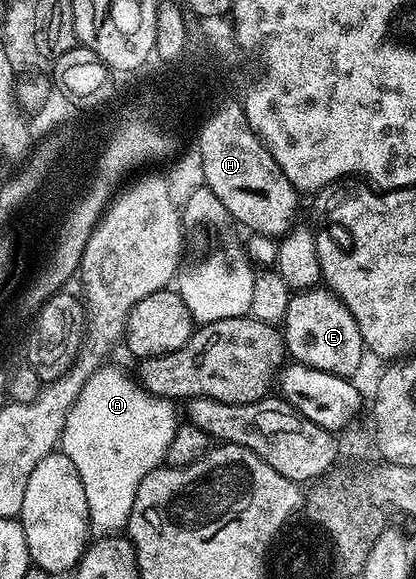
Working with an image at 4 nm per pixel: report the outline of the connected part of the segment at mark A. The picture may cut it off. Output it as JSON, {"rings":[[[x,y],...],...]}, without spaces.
{"rings":[[[103,365],[80,389],[76,401],[66,414],[60,436],[60,451],[76,465],[76,473],[80,473],[80,481],[84,485],[84,497],[88,501],[88,517],[90,526],[98,533],[118,533],[125,528],[128,517],[132,513],[132,501],[136,501],[136,489],[140,489],[140,481],[148,477],[156,468],[163,466],[168,445],[172,445],[172,437],[180,422],[178,411],[171,400],[154,395],[147,391],[132,374],[125,375],[118,367]]]}

